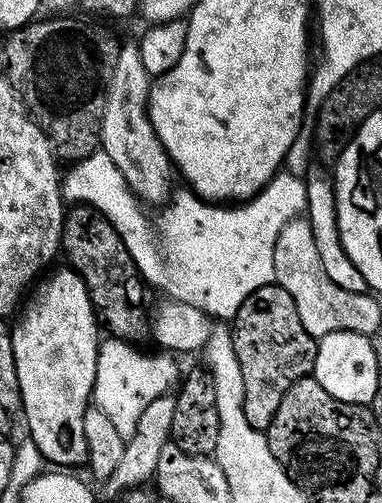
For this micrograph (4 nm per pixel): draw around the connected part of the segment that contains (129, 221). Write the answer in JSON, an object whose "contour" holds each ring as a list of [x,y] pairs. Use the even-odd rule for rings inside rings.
{"contour":[[[89,152],[81,162],[72,162],[69,167],[62,174],[62,197],[65,203],[83,204],[97,210],[112,225],[114,232],[118,232],[122,244],[126,244],[126,252],[130,252],[140,270],[140,277],[149,287],[157,286],[164,293],[161,295],[171,301],[194,304],[194,308],[212,320],[235,318],[238,308],[242,308],[242,300],[246,300],[250,292],[275,283],[274,240],[278,240],[278,232],[282,232],[284,225],[305,213],[308,205],[304,178],[277,172],[255,196],[239,204],[217,204],[199,198],[191,189],[177,189],[167,205],[159,211],[160,219],[155,226],[148,219],[149,211],[126,184],[122,172],[114,168],[114,160],[110,160],[110,156],[103,152]]]}

